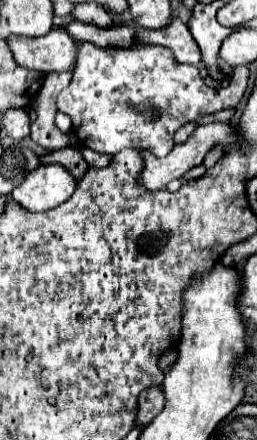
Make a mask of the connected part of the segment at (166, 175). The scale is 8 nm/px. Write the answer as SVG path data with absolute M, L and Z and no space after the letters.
M215 121L215 123L209 123L209 125L199 125L199 127L191 133L191 137L189 137L185 143L177 143L177 145L171 149L171 153L169 153L167 157L163 157L163 159L151 157L151 155L147 155L147 153L141 151L141 155L143 155L143 159L145 159L145 169L143 169L143 173L141 173L141 183L143 183L149 191L159 191L159 189L163 189L169 181L181 179L189 169L201 165L203 159L205 159L205 155L207 155L213 147L219 145L219 147L223 147L223 149L227 151L229 147L237 145L237 139L235 139L237 133L235 133L235 131L237 131L235 125Z

